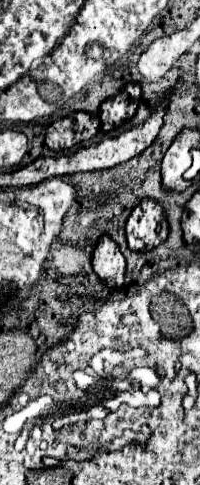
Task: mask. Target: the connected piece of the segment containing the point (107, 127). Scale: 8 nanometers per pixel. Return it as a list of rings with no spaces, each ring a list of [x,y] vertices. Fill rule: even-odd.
[[[127,83],[115,97],[107,99],[99,107],[99,121],[103,131],[113,131],[125,121],[129,121],[139,105],[141,87],[137,83]]]

